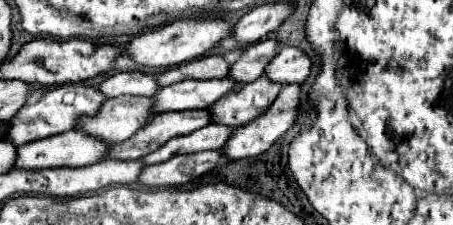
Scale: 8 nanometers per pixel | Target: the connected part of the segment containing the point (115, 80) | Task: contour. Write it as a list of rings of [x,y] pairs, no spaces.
[[[128,71],[128,73],[116,73],[108,77],[98,87],[106,97],[118,97],[118,95],[146,95],[152,97],[152,93],[158,93],[160,85],[154,81],[154,75],[142,73],[142,71]]]

